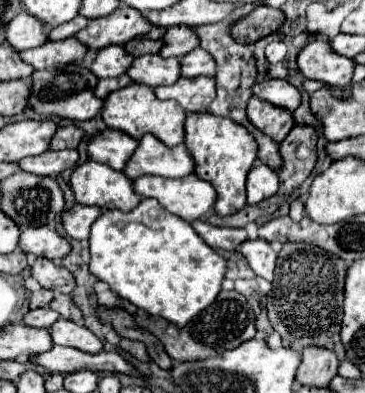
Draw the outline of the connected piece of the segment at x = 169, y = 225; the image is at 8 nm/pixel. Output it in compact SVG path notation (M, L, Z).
M142 199L140 205L128 213L116 209L104 211L92 225L90 255L92 275L106 281L118 297L150 315L168 319L176 327L184 327L218 297L220 283L226 275L226 259L218 255L184 219L170 215L156 199Z

